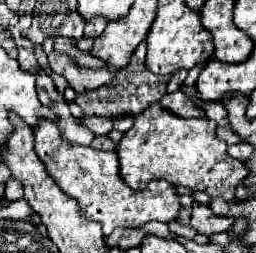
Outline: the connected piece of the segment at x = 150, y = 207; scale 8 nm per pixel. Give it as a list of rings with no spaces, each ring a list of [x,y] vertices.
[[[40,120],[34,128],[34,148],[50,176],[70,198],[78,200],[82,216],[100,222],[106,236],[114,228],[140,228],[144,222],[160,220],[168,222],[178,216],[180,202],[174,192],[174,186],[166,180],[152,180],[142,192],[128,188],[118,176],[118,156],[116,152],[102,152],[90,146],[70,146],[60,138],[60,132],[54,122]]]

